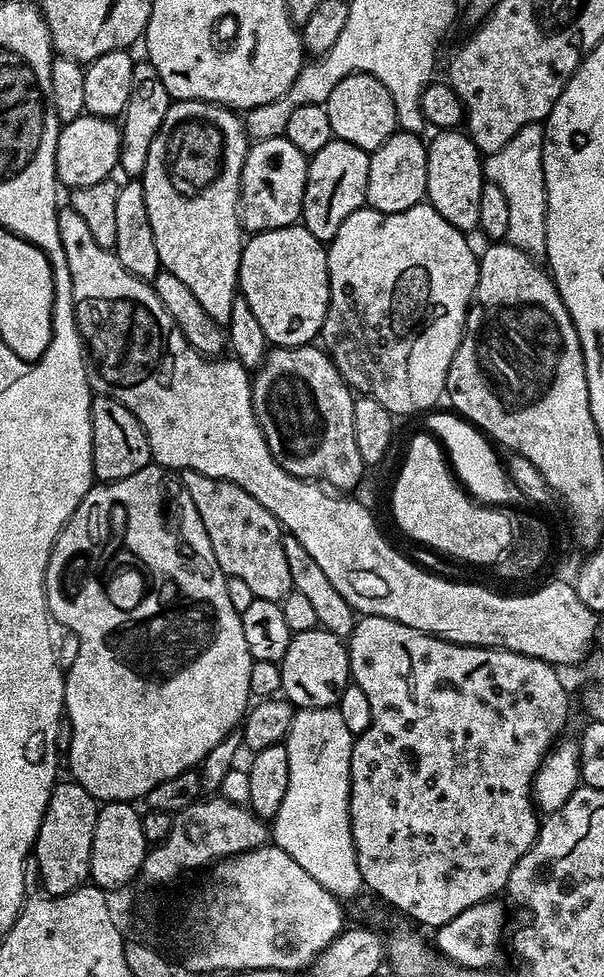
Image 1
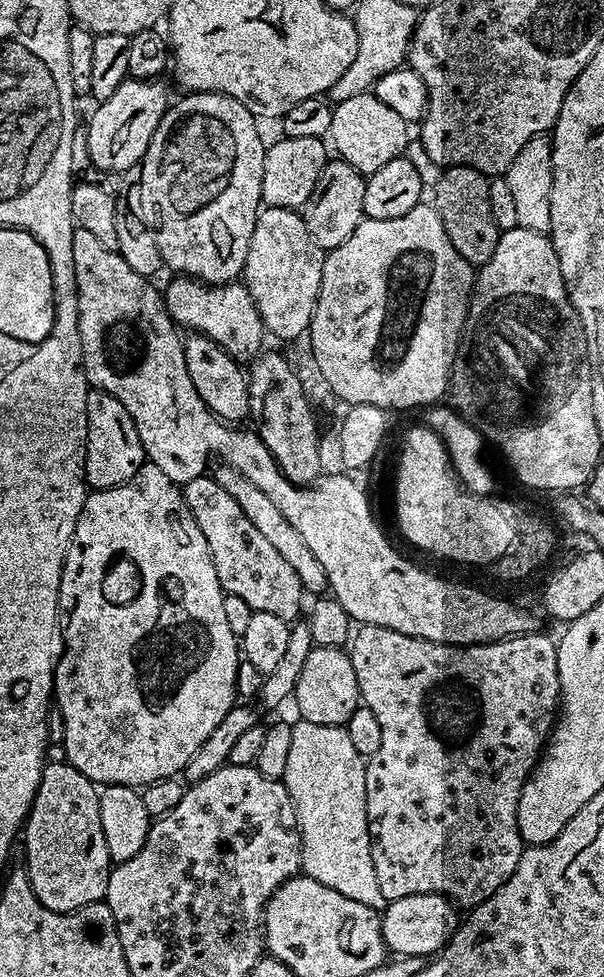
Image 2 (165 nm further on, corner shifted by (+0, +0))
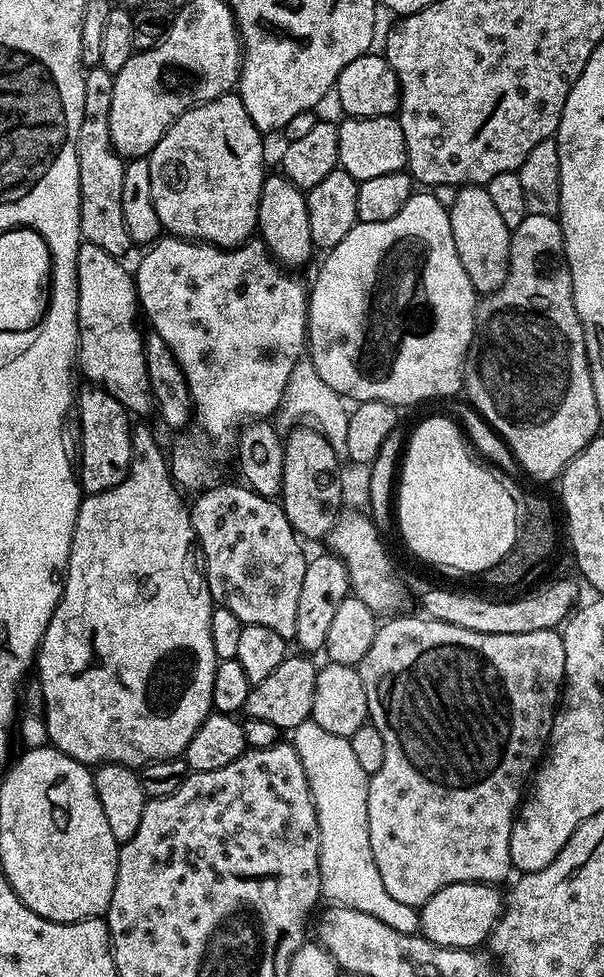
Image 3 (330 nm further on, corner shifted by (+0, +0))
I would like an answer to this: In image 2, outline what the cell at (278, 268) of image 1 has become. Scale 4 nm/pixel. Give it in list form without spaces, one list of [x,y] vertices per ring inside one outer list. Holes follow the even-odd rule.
[[[265,207],[259,213],[256,229],[250,238],[250,250],[246,254],[242,283],[254,298],[258,314],[262,318],[265,329],[272,332],[280,340],[294,341],[312,324],[312,315],[318,302],[318,294],[322,286],[322,266],[326,252],[310,238],[310,230],[306,230],[304,217],[299,211],[290,208]]]

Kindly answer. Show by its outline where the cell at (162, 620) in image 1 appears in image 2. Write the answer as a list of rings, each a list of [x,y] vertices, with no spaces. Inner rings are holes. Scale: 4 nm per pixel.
[[[145,462],[134,474],[132,480],[122,482],[113,488],[97,488],[89,491],[84,498],[84,505],[64,554],[64,569],[60,575],[59,611],[68,617],[62,620],[62,644],[64,657],[54,664],[54,704],[59,708],[64,719],[64,742],[67,763],[73,764],[79,772],[97,786],[117,784],[130,786],[137,790],[144,785],[159,780],[171,780],[179,777],[184,767],[198,754],[198,750],[210,738],[210,733],[218,727],[218,722],[237,703],[236,671],[242,659],[242,649],[238,637],[226,623],[222,602],[226,593],[218,583],[218,574],[210,558],[210,550],[198,522],[184,501],[181,485],[174,483],[158,466]]]

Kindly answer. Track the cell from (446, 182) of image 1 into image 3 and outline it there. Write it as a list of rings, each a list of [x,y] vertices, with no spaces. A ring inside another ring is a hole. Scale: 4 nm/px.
[[[479,184],[463,185],[456,193],[454,206],[448,209],[448,217],[458,258],[462,258],[462,270],[466,270],[477,293],[491,294],[499,290],[508,278],[512,233],[506,222],[502,222],[487,187]]]

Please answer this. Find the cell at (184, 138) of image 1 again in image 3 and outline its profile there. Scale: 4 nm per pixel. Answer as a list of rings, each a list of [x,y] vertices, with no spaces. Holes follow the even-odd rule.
[[[229,94],[219,96],[216,100],[211,100],[205,104],[197,104],[195,108],[186,110],[179,118],[173,122],[166,130],[166,134],[152,148],[150,155],[147,157],[150,166],[150,198],[154,202],[154,210],[160,219],[161,229],[165,233],[173,236],[179,236],[181,240],[190,240],[202,244],[214,244],[217,248],[239,248],[242,244],[247,244],[253,239],[258,225],[258,202],[260,201],[260,191],[264,185],[266,169],[264,169],[264,144],[262,134],[254,126],[250,114],[246,114],[244,103],[240,101],[239,95]]]

